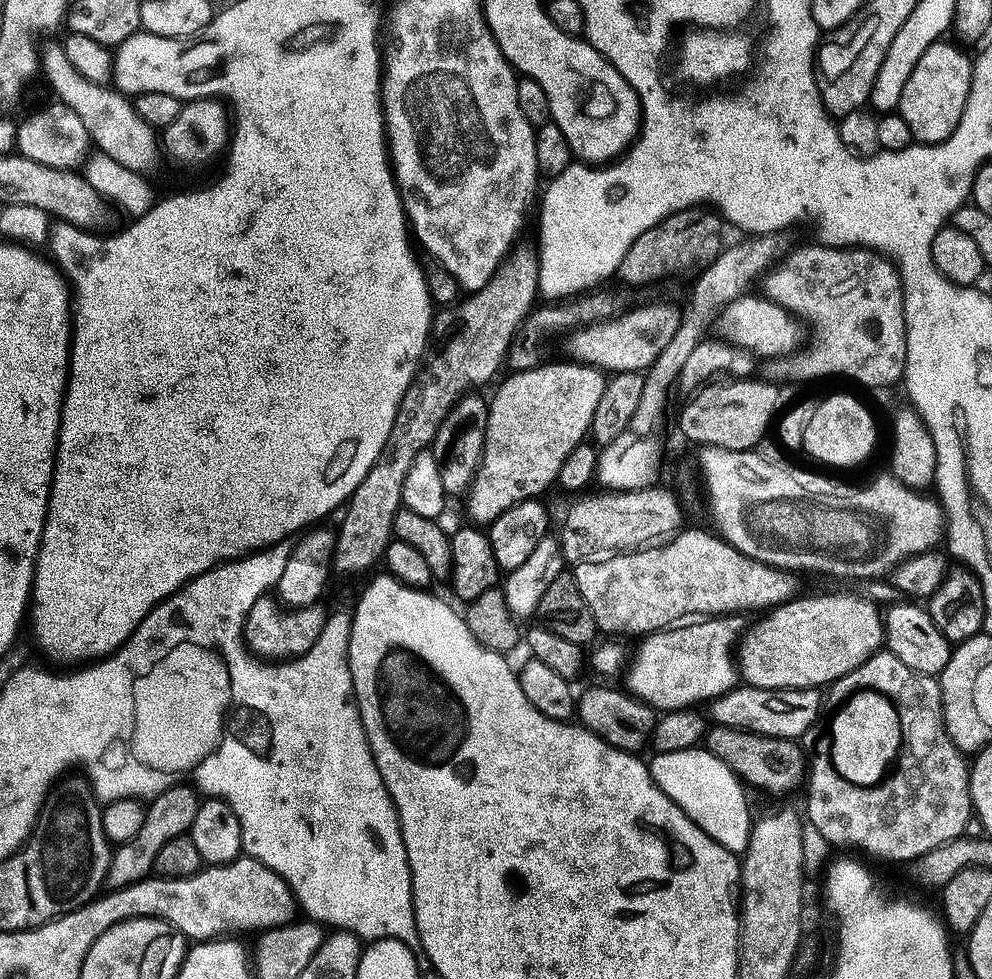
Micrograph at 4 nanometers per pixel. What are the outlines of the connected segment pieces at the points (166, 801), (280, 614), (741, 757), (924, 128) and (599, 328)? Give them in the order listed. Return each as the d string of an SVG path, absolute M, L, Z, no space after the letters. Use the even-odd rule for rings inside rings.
M187 783L177 784L176 787L166 790L161 796L155 797L147 805L148 813L142 831L130 842L119 845L113 851L110 870L108 871L107 887L115 890L134 886L138 882L149 879L156 871L159 852L174 838L187 836L194 826L194 818L198 818L198 810L202 803L201 793Z
M271 595L262 597L258 602L254 602L254 610L250 610L244 623L244 643L249 653L264 662L287 662L308 655L318 642L318 638L322 638L322 630L328 624L329 613L323 612L322 609L323 607L313 606L299 610L285 610L279 599Z
M712 726L704 737L703 747L714 754L718 762L726 762L726 766L730 766L733 774L749 789L761 788L764 792L780 796L805 783L806 752L797 741L766 738L742 730Z
M939 42L926 50L914 74L910 75L910 80L906 83L898 109L906 126L910 126L913 141L920 146L941 144L949 140L954 130L958 130L962 114L966 110L966 102L970 98L973 57L968 57L963 52L963 47L955 48L946 43Z
M650 304L637 312L617 315L602 324L586 326L571 333L568 352L578 364L589 364L591 368L599 368L605 374L617 372L647 373L664 347L671 343L678 334L682 319L681 309L672 304Z

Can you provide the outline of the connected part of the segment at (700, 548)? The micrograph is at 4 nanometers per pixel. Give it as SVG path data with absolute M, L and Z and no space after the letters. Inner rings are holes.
M681 531L679 536L659 546L649 546L627 554L609 555L606 562L575 565L574 575L578 590L582 590L586 606L594 610L594 618L601 633L613 632L616 636L644 638L651 633L679 625L685 618L739 616L749 614L748 612L760 612L763 608L773 610L797 598L795 575L771 568L769 564L759 564L757 560L741 554L719 535L688 531Z

